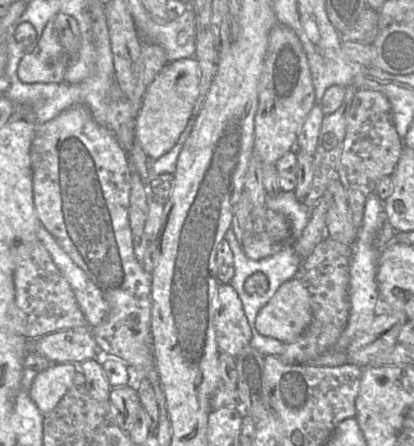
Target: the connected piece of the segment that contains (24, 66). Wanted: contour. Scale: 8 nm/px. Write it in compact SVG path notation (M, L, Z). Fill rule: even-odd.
M52 17L34 50L19 62L17 76L24 83L63 83L70 56L58 40Z

